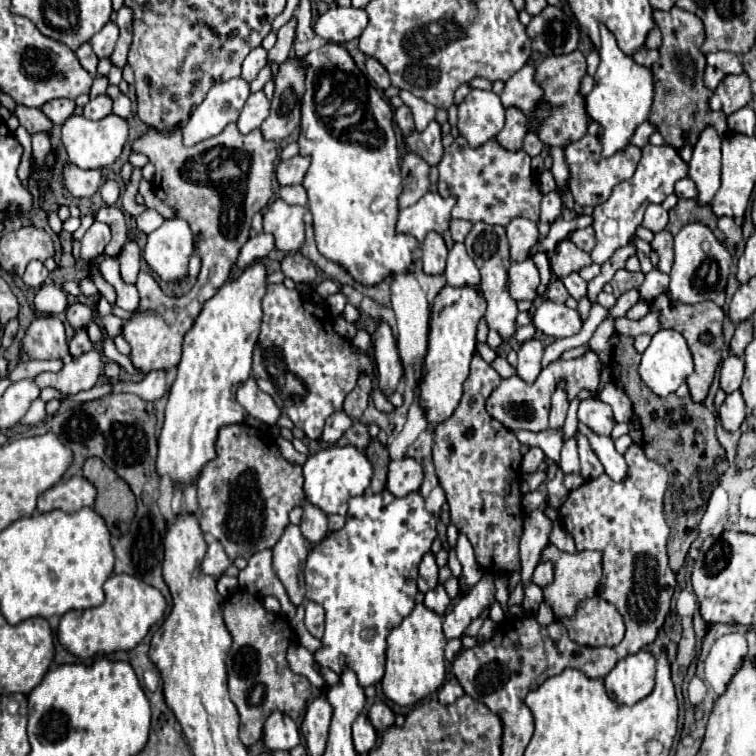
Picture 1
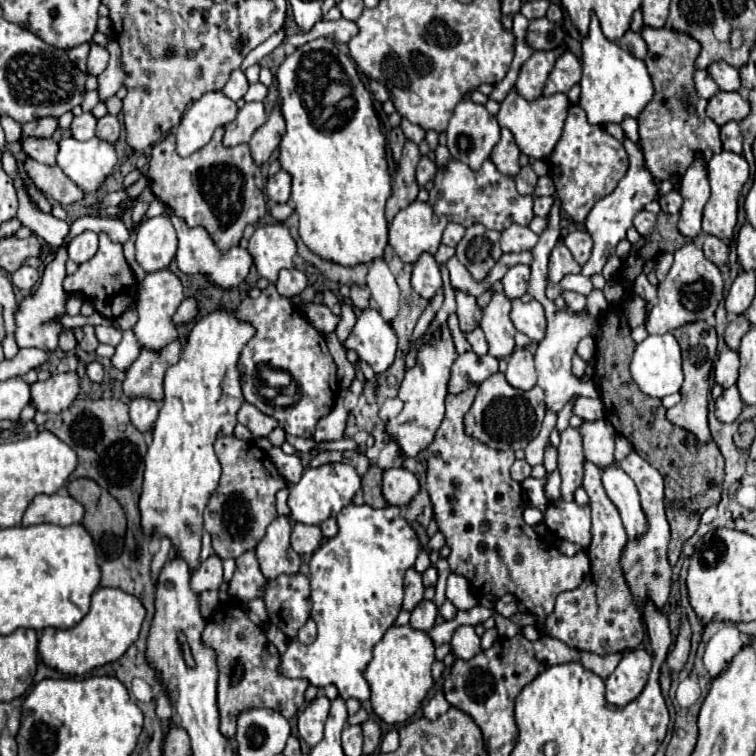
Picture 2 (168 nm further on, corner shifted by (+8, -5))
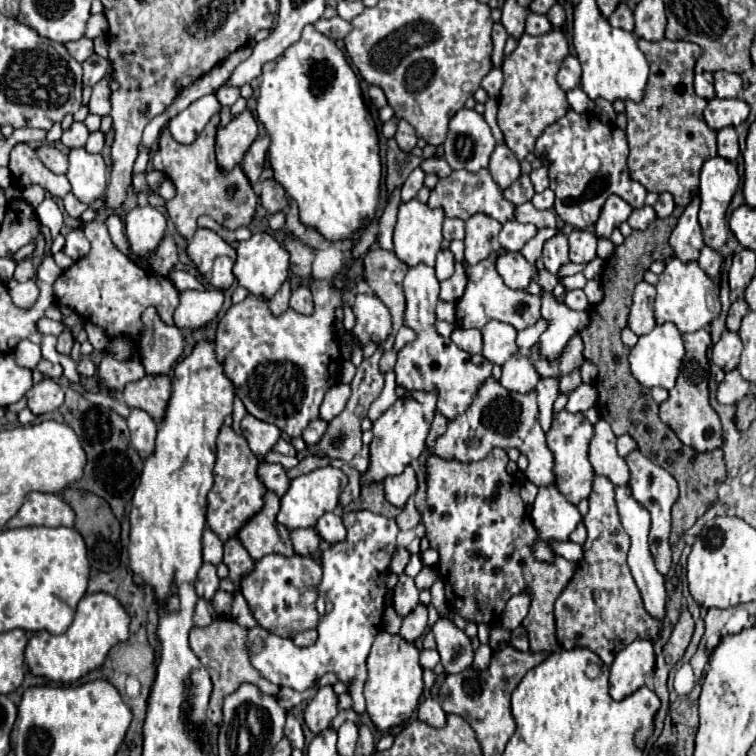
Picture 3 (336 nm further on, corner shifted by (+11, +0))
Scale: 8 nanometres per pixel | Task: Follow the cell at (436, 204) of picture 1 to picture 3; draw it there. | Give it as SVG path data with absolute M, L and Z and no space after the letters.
M412 198L410 202L404 202L398 212L398 222L394 228L394 252L396 256L406 262L408 266L416 266L420 262L434 266L436 254L440 252L442 244L442 222L444 222L444 210L436 208L432 210L428 204L418 202Z

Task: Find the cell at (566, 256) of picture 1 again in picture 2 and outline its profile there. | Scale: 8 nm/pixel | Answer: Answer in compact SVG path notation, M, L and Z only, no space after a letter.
M559 241L549 255L549 281L559 283L565 275L579 271L581 271L579 263L573 259L571 251L563 245L563 241Z

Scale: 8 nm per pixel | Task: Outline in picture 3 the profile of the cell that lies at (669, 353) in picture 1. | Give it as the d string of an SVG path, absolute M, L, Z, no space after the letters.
M662 324L662 326L656 326L652 332L638 338L636 346L630 350L628 362L630 362L632 376L642 386L646 386L646 388L660 386L660 388L672 390L676 384L678 372L680 372L682 358L684 358L684 344L682 344L680 330L674 324Z

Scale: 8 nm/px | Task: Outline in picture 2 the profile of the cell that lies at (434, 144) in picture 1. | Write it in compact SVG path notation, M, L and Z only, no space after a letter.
M423 157L419 161L419 165L417 165L417 183L419 183L419 187L423 187L427 181L431 181L433 175L435 175L435 171L437 171L435 169L435 163L431 159Z

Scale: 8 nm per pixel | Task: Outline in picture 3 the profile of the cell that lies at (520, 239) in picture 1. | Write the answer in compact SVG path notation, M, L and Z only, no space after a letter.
M516 220L506 222L500 232L500 246L510 252L518 252L530 238L536 236L536 232L538 228L534 224L520 224Z

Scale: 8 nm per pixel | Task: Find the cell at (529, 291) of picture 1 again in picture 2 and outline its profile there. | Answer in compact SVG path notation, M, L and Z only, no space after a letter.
M515 265L515 267L511 267L505 273L505 277L501 279L501 283L503 283L505 295L509 299L523 297L527 293L527 287L529 287L529 265Z

